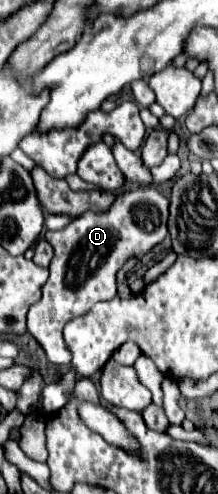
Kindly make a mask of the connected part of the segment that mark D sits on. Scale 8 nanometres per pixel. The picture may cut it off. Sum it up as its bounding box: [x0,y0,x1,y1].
[27,189,169,365]

